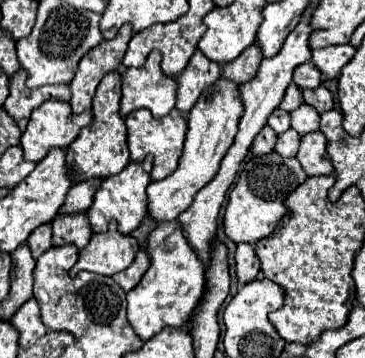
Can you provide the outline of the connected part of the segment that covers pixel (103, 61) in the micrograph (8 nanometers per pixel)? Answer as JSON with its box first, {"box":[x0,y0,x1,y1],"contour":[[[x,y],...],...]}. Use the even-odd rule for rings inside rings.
{"box":[69,24,133,114],"contour":[[[125,24],[113,40],[103,40],[97,48],[93,48],[91,52],[87,52],[81,58],[77,72],[69,84],[69,88],[71,88],[69,104],[75,114],[89,110],[93,92],[97,90],[101,78],[109,72],[119,70],[131,36],[133,36],[133,30],[129,24]]]}

